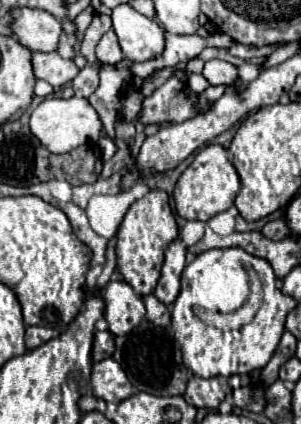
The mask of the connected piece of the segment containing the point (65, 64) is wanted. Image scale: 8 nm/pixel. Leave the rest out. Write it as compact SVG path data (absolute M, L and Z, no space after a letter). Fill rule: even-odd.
M56 51L54 53L34 53L32 55L34 75L36 79L48 81L54 89L64 87L78 75L78 67L70 59L62 59Z

